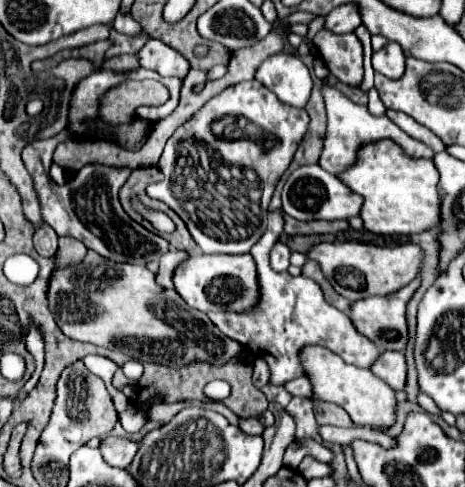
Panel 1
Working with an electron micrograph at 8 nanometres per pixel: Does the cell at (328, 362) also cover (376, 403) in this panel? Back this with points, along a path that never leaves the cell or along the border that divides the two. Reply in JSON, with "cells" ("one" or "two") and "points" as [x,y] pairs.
{"cells":"one","points":[[351,386]]}

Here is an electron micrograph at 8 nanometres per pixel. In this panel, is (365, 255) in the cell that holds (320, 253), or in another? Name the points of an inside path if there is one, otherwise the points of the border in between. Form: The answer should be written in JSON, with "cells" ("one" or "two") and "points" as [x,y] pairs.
{"cells":"one","points":[[342,255]]}

